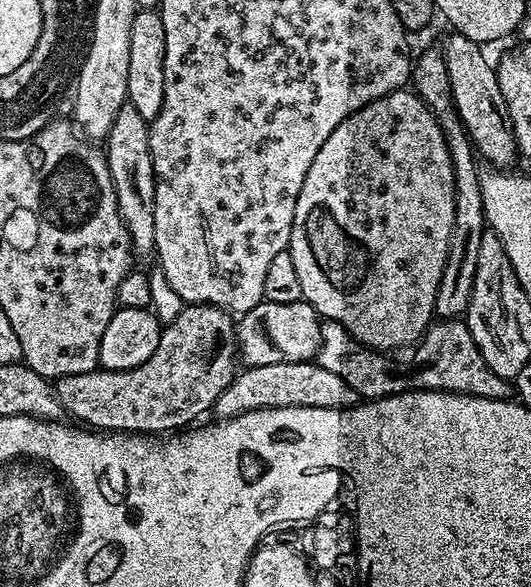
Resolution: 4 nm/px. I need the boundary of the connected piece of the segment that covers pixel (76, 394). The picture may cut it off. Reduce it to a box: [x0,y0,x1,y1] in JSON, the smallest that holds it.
[55,303,238,433]

